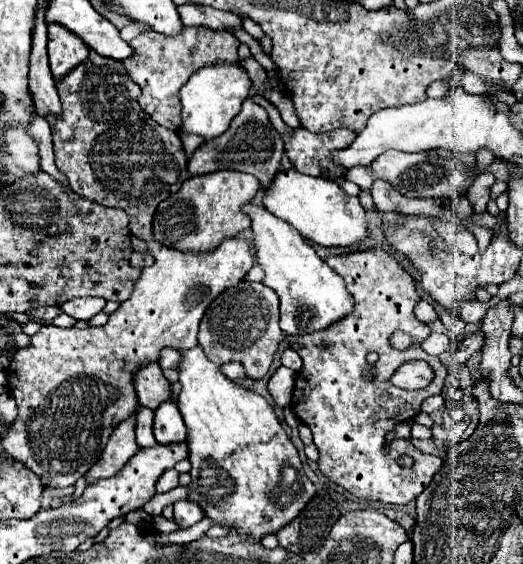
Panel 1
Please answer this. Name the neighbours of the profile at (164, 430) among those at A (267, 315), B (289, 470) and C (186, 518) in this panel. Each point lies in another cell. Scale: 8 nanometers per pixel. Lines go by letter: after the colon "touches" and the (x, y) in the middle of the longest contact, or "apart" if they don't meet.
A: apart
B: touches (182, 418)
C: apart

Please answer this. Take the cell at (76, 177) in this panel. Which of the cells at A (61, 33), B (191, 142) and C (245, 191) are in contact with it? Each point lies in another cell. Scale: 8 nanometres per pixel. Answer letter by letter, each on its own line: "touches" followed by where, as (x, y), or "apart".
A: touches (75, 66)
B: touches (182, 145)
C: touches (163, 200)

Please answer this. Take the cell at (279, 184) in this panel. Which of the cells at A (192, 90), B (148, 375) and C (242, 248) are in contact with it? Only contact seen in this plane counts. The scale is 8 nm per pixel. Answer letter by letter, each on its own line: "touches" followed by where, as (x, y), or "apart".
A: apart
B: apart
C: apart

